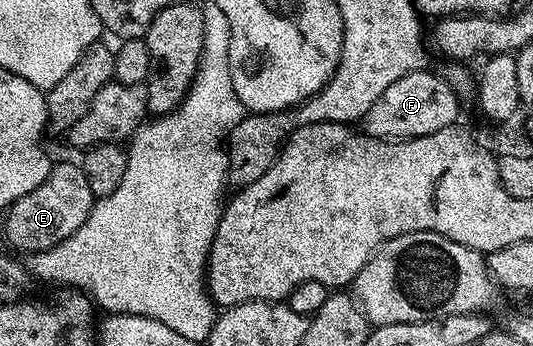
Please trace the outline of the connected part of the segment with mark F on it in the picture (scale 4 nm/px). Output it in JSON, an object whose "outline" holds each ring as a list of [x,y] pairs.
{"outline":[[[420,70],[405,74],[405,78],[397,78],[377,102],[369,110],[369,114],[361,121],[362,131],[368,136],[376,136],[378,140],[412,140],[425,134],[437,134],[437,130],[445,130],[456,123],[459,116],[459,100],[456,89],[447,83],[442,75],[434,76],[431,70]]]}

